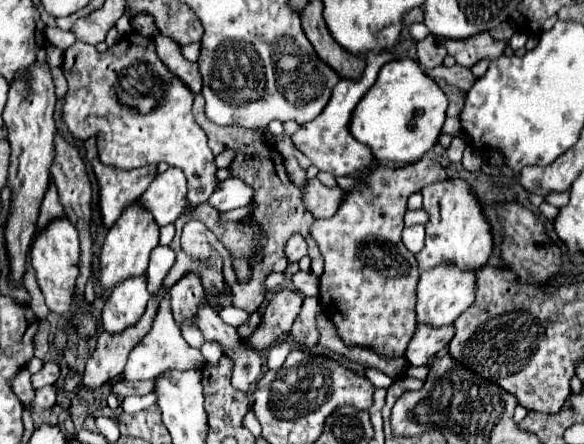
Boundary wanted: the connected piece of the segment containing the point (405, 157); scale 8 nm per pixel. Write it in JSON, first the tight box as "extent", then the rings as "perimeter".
{"extent":[350,57,448,165],"perimeter":[[[408,57],[394,59],[380,69],[376,83],[356,105],[350,133],[360,143],[370,145],[378,161],[388,159],[406,165],[418,161],[436,145],[446,119],[446,109],[448,97],[438,87],[438,83],[420,69],[416,61]]]}

